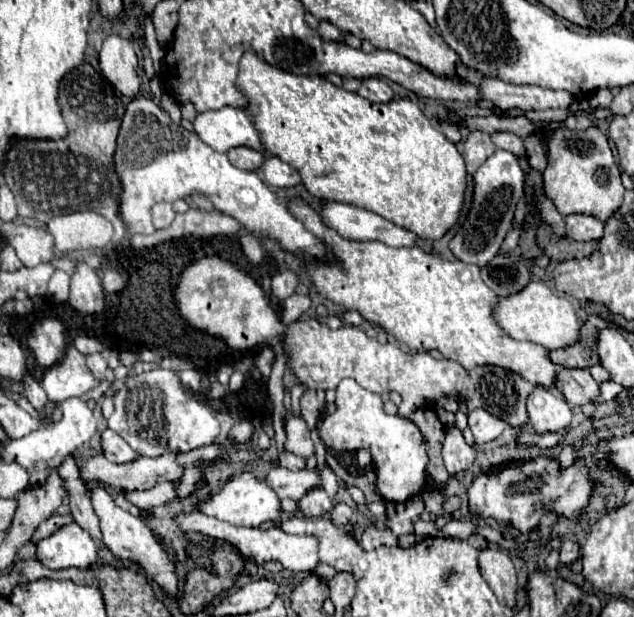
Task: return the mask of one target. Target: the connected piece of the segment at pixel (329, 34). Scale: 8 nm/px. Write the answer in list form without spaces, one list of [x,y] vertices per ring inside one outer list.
[[[322,21],[322,23],[320,23],[318,33],[320,33],[320,37],[322,37],[324,41],[338,41],[338,37],[342,35],[340,29],[336,29],[336,27],[334,27],[332,23],[328,23],[328,21]]]

